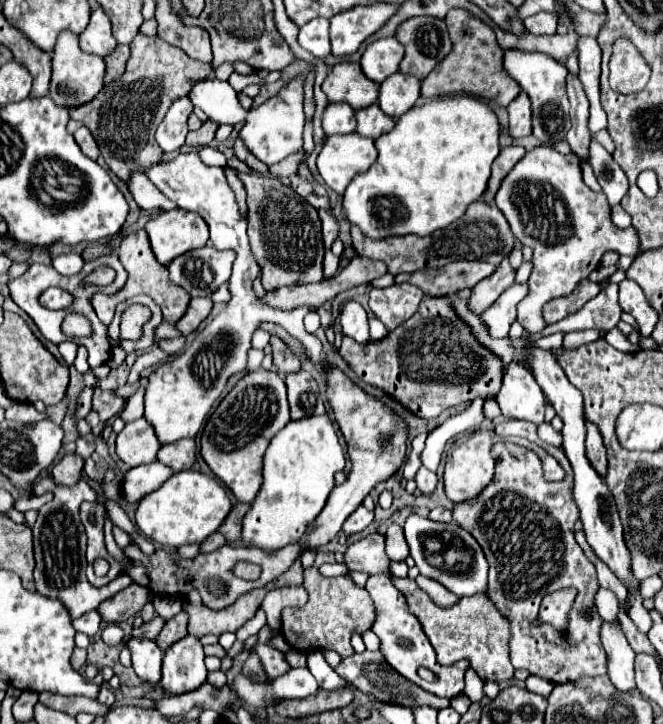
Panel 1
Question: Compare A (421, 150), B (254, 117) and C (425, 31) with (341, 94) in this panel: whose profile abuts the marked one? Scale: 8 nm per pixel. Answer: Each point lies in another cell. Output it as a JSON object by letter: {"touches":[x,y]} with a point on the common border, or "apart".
{"A":"apart","B":"apart","C":"apart"}

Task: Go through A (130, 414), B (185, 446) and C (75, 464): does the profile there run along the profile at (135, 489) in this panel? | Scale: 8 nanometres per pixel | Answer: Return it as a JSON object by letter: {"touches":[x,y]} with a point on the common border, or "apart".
{"A":"apart","B":{"touches":[165,464]},"C":"apart"}

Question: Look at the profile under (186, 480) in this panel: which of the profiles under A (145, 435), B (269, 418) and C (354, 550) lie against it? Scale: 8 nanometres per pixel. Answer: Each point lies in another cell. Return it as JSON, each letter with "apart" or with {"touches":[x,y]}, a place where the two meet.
{"A":"apart","B":{"touches":[223,484]},"C":"apart"}

